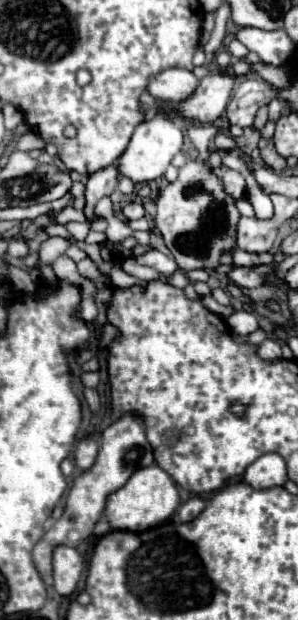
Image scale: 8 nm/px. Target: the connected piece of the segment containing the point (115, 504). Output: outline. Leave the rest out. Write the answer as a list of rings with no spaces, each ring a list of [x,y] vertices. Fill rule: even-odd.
[[[156,464],[148,468],[140,468],[130,476],[130,480],[110,494],[104,516],[114,530],[128,530],[128,532],[142,532],[166,522],[174,510],[180,506],[180,494],[176,490],[174,480]]]

